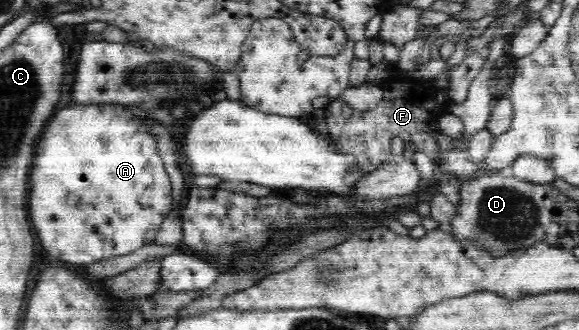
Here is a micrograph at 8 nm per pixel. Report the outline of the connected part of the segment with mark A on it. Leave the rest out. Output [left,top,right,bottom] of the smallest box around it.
[30,104,172,264]

